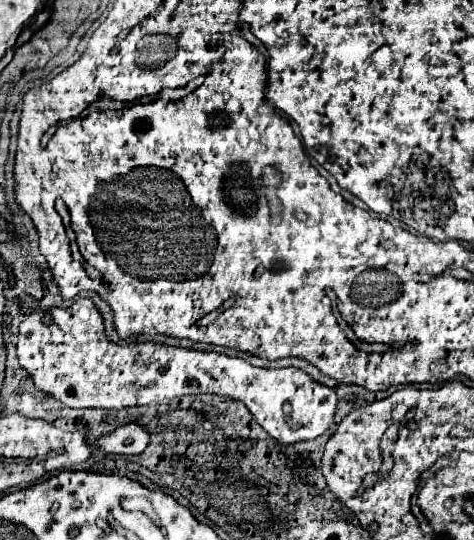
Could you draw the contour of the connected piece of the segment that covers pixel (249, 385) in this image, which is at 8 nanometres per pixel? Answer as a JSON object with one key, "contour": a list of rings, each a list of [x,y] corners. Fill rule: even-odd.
{"contour":[[[78,298],[78,304],[66,308],[34,310],[22,324],[18,332],[18,360],[20,366],[30,374],[34,386],[52,394],[58,402],[68,408],[106,408],[122,410],[128,406],[158,404],[168,398],[184,394],[234,394],[234,400],[242,400],[252,412],[256,422],[280,444],[296,444],[302,440],[312,440],[324,434],[334,422],[336,414],[336,392],[314,382],[306,372],[298,368],[264,370],[254,368],[240,358],[230,358],[218,352],[198,352],[190,348],[174,348],[162,344],[112,344],[104,336],[102,316],[90,298]]]}

